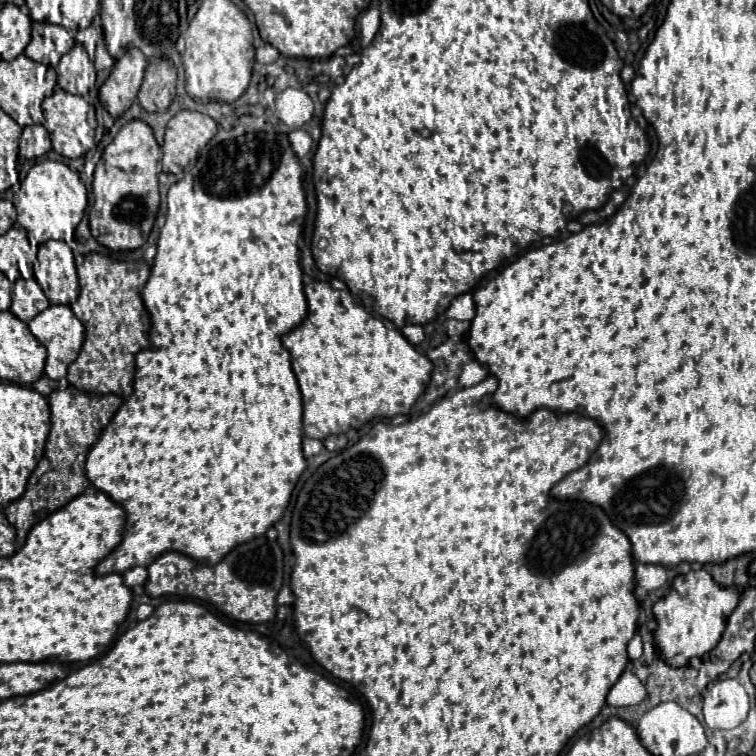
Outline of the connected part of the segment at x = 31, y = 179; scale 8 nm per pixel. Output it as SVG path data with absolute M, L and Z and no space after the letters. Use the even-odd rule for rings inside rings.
M43 160L29 170L27 178L21 182L21 190L13 198L13 204L17 208L17 222L27 230L33 248L47 240L69 243L74 239L75 228L87 208L87 188L79 174L65 162Z

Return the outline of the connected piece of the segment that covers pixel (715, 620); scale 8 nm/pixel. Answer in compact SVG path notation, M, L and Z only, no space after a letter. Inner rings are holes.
M703 568L691 570L689 574L679 574L671 582L669 594L653 606L653 614L657 620L657 630L653 632L653 638L659 660L673 668L681 668L687 666L691 658L711 652L717 646L727 618L735 610L737 602L739 592L735 592L735 588L719 588L711 580L711 574Z

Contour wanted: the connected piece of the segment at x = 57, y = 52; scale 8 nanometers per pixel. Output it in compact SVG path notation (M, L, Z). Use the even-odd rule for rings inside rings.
M33 22L31 42L25 48L25 56L45 66L57 66L61 56L69 52L73 46L75 40L63 26Z

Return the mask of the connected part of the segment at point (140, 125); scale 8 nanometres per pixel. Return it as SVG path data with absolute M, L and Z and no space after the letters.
M131 120L121 126L109 146L105 146L101 160L95 168L93 196L95 204L89 214L91 232L109 250L135 250L145 244L145 236L151 232L157 210L157 162L161 160L159 144L153 130L143 120Z

